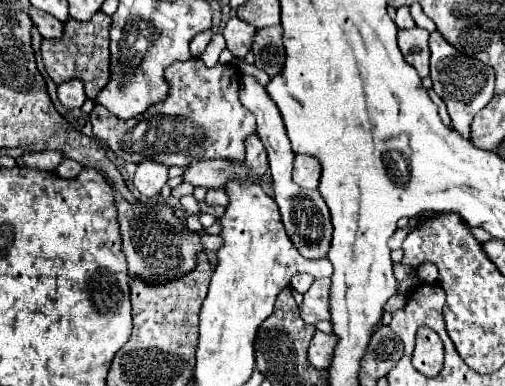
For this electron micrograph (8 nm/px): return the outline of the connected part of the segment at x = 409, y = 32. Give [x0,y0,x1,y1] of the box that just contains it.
[399,27,429,77]

